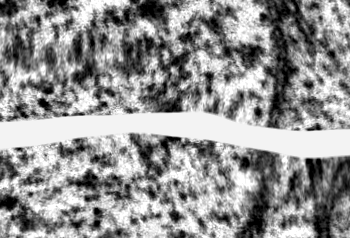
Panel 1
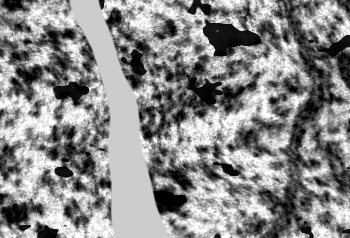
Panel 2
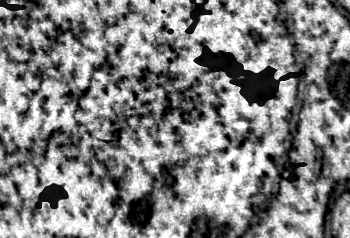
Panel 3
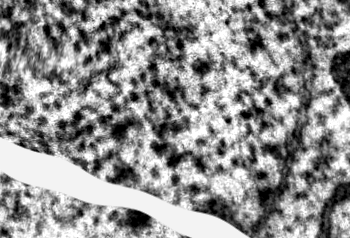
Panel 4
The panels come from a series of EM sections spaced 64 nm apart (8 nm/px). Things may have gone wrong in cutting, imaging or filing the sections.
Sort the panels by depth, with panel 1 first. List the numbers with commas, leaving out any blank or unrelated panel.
1, 2, 3, 4

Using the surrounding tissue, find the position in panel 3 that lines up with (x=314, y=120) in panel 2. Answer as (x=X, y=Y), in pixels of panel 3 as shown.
(x=296, y=122)

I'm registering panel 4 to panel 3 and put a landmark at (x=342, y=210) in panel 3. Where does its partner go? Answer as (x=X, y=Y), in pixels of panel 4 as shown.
(x=341, y=205)

